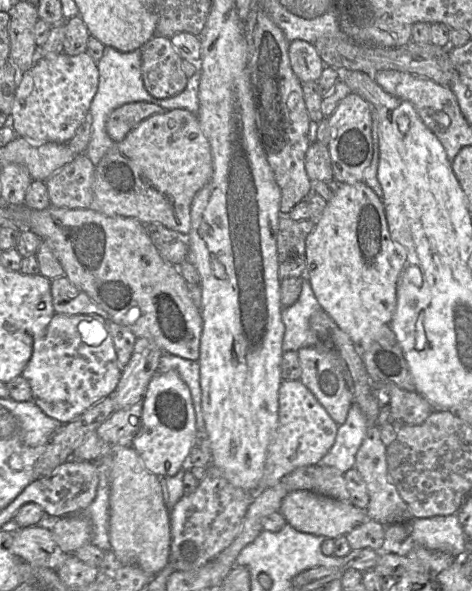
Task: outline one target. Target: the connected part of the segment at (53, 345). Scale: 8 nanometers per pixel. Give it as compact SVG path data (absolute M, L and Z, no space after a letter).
M54 314L43 330L34 336L32 356L22 372L32 390L33 401L49 417L67 424L116 390L122 376L110 330L110 321L97 315Z

